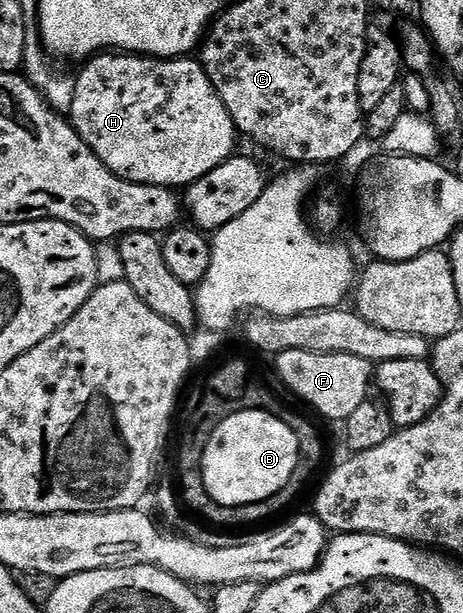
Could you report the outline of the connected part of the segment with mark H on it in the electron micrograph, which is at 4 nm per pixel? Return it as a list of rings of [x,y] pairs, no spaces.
[[[97,54],[83,65],[84,73],[75,77],[76,89],[74,90],[74,106],[70,113],[70,123],[75,128],[76,133],[94,150],[96,157],[112,171],[115,176],[122,177],[123,180],[129,180],[135,184],[153,184],[163,188],[173,190],[183,190],[189,184],[193,184],[198,178],[210,174],[222,162],[226,162],[237,151],[236,140],[238,133],[222,98],[214,90],[210,78],[204,73],[199,59],[196,58],[173,58],[171,60],[161,60],[159,58],[149,58],[135,54]]]

